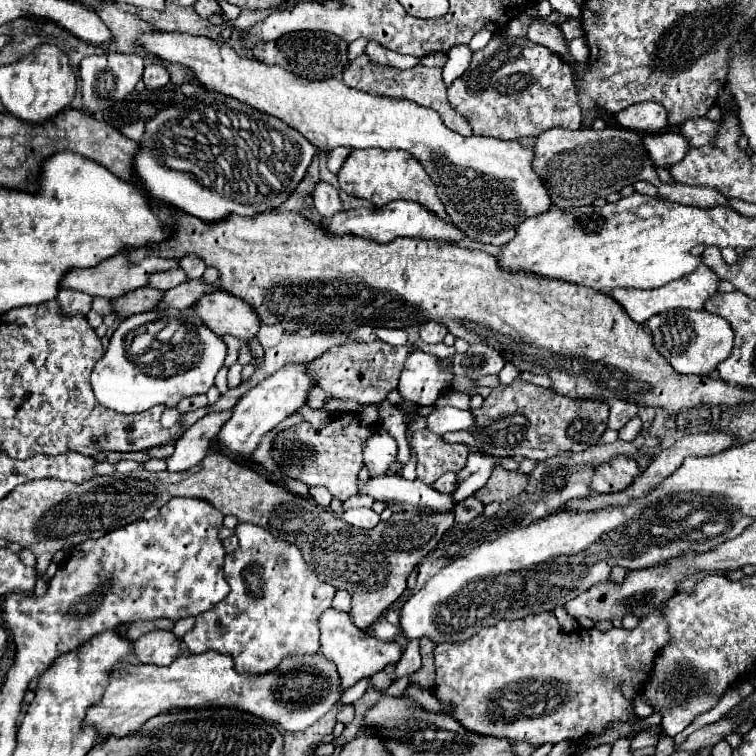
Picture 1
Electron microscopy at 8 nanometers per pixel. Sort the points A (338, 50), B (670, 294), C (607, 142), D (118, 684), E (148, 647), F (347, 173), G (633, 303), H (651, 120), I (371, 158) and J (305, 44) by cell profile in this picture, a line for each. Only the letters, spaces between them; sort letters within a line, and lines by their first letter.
A J
B G
C
D
E
F I
H

